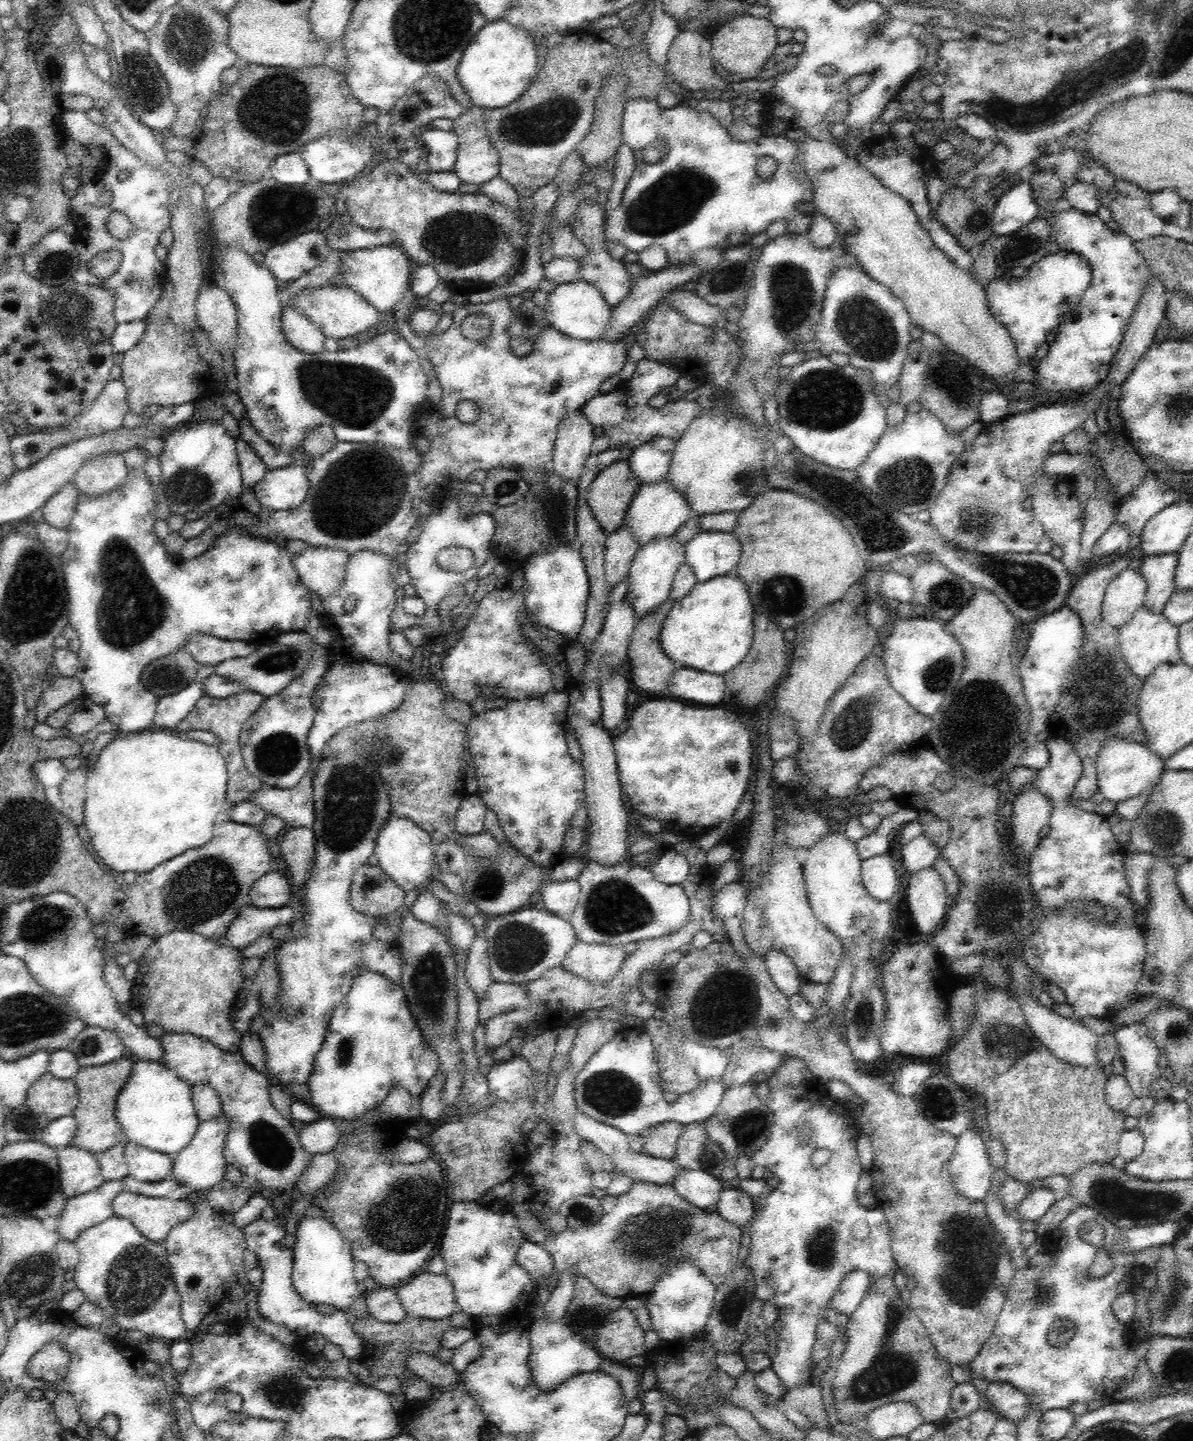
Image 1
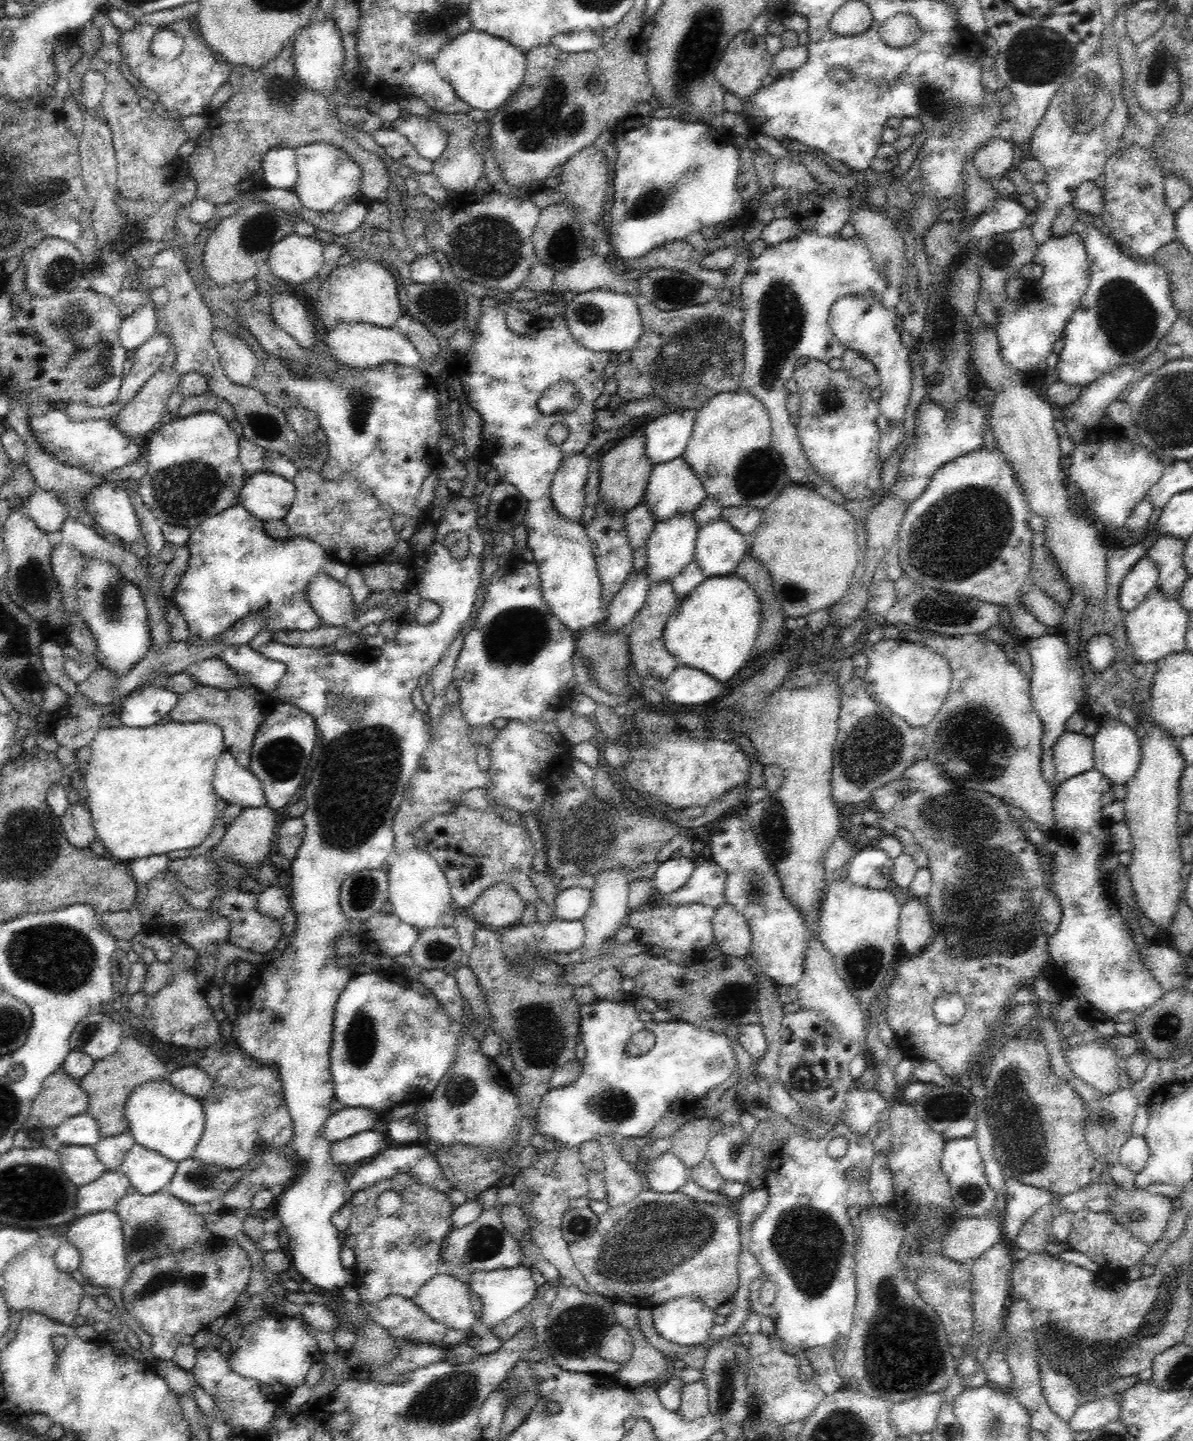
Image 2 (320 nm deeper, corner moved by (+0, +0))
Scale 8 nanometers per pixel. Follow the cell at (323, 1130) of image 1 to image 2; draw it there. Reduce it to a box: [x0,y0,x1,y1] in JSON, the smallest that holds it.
[322,1107,382,1142]

